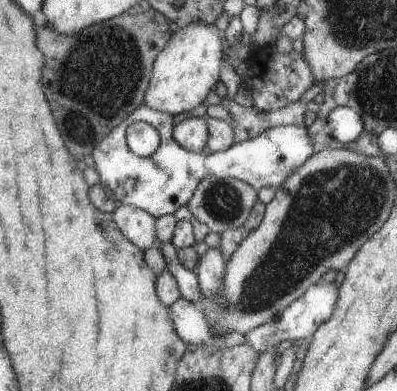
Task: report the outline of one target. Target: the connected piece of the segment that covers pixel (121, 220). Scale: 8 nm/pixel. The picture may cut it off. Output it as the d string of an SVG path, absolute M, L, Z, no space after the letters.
M117 203L116 209L110 215L123 236L139 250L144 251L156 244L154 227L156 218L153 218L147 211Z

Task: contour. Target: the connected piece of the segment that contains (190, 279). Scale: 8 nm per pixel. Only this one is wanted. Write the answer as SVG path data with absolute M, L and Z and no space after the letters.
M169 243L157 245L165 259L167 268L172 272L176 280L180 296L186 301L197 303L201 298L198 280L192 271L187 270L178 259L176 248Z

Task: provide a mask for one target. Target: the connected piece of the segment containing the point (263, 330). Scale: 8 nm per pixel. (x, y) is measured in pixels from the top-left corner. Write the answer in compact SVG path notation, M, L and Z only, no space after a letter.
M334 280L329 282L329 284L319 284L317 281L307 288L299 298L290 302L289 306L280 312L277 319L271 318L262 325L248 330L244 334L244 343L259 353L260 351L269 350L272 347L276 348L283 340L289 340L291 344L295 340L301 340L301 338L309 340L313 332L317 330L317 327L331 316L337 297L338 288Z

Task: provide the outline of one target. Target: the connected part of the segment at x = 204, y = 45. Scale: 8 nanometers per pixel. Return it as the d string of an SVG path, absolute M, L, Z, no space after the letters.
M203 22L179 27L155 57L142 104L173 117L175 114L189 112L205 102L205 96L219 80L222 35L213 24Z

